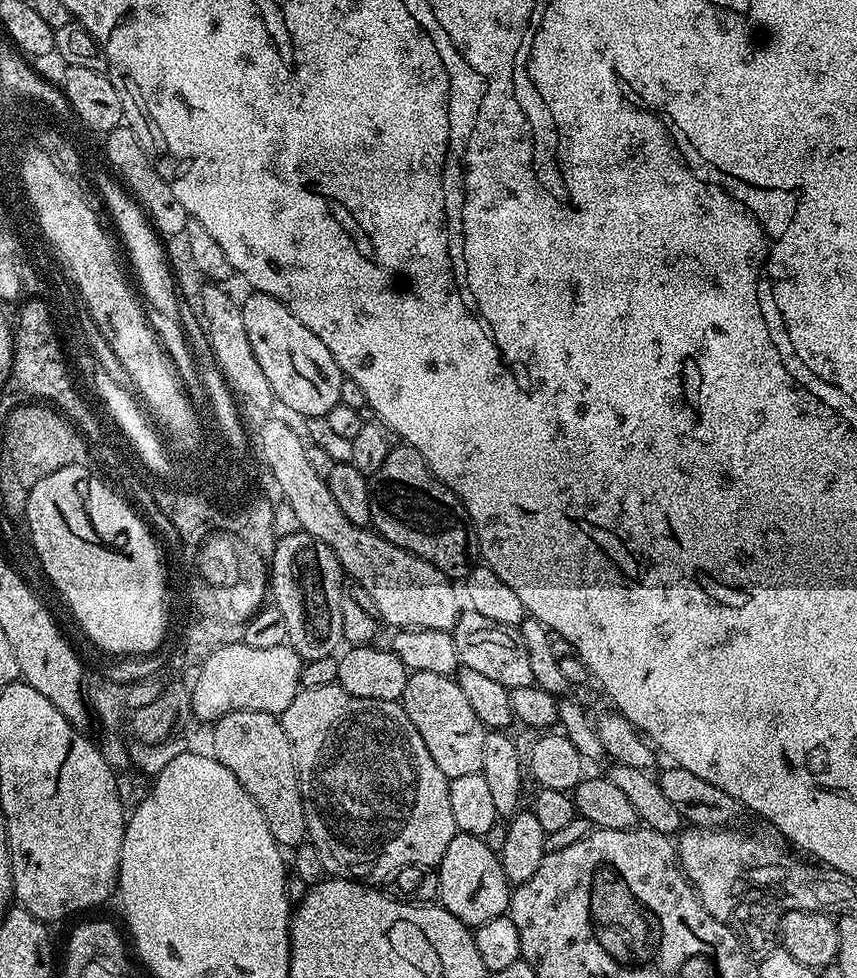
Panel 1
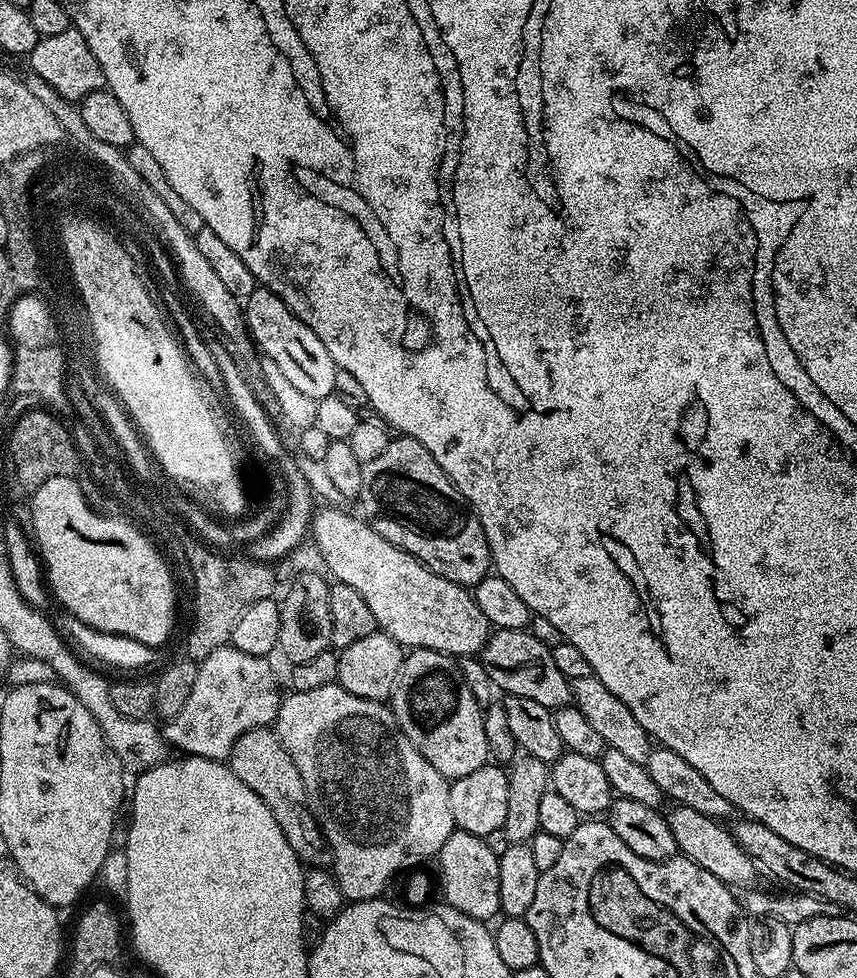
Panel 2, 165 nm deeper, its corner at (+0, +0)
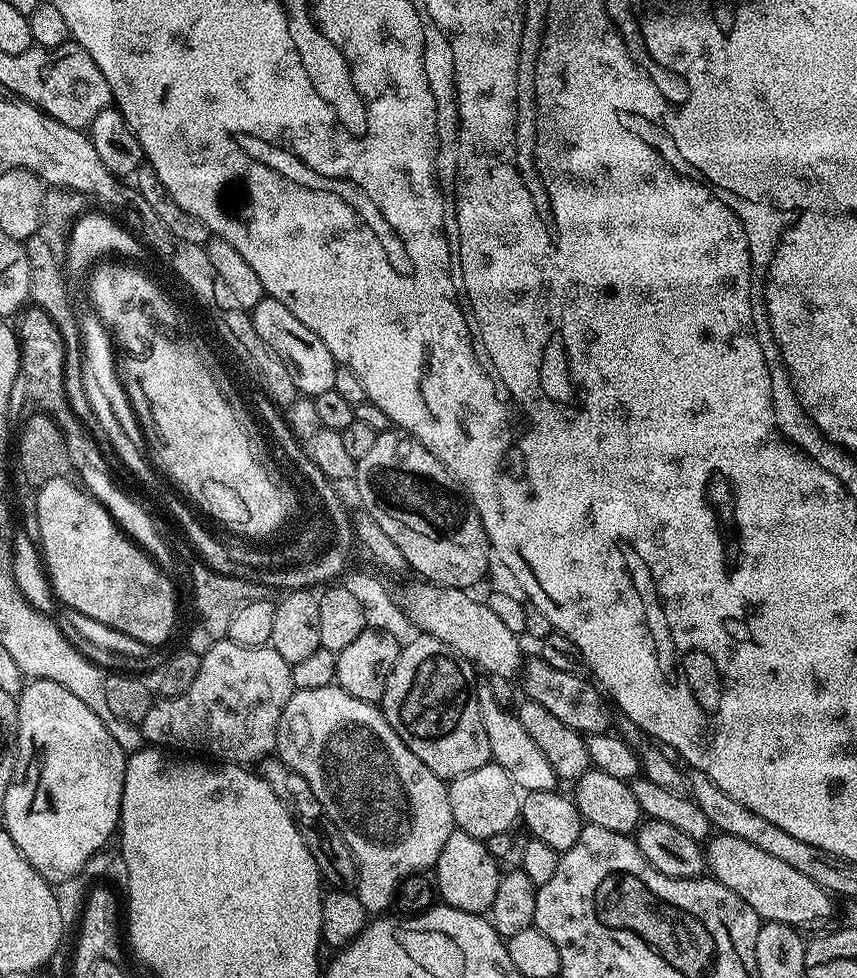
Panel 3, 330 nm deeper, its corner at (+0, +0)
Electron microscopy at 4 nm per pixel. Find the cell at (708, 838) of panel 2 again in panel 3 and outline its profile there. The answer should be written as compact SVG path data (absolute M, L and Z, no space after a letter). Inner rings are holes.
M716 834L711 837L711 844L712 852L710 848L710 855L706 860L706 868L711 879L722 882L722 886L734 890L734 894L738 894L738 898L742 898L742 902L754 906L754 910L760 915L761 921L773 920L783 924L801 926L800 924L812 924L815 920L831 918L833 897L825 888L818 886L818 882L806 878L806 874L802 874L802 870L794 870L794 866L789 866L787 862L781 862L780 859L765 854L763 850L758 850L758 846L745 842L743 838Z

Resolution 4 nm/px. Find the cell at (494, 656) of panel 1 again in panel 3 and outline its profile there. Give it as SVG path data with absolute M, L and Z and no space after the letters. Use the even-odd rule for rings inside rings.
M539 658L531 660L527 661L522 670L522 680L525 680L522 692L527 699L538 702L538 706L546 706L546 710L550 710L554 718L566 722L566 726L581 734L608 732L611 729L613 709L605 693L591 679L583 675L575 676L565 674L562 670L554 670L545 660Z

